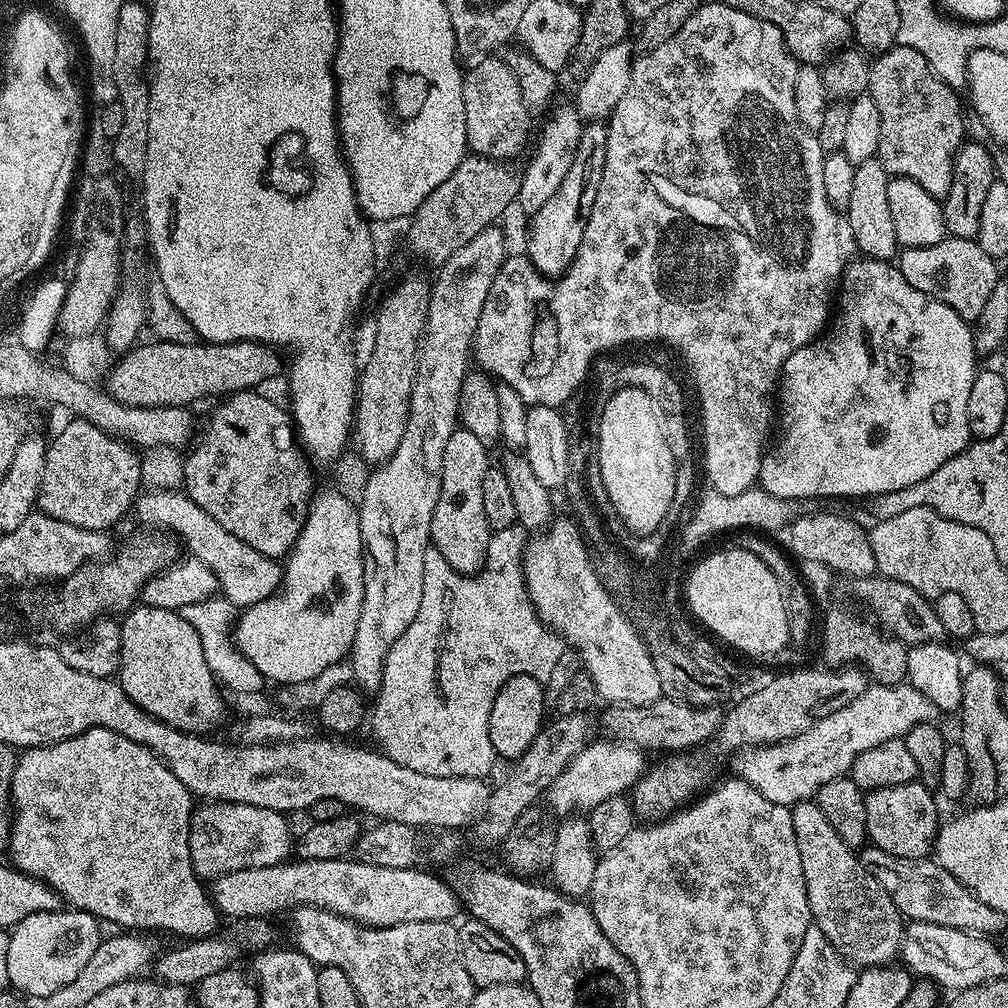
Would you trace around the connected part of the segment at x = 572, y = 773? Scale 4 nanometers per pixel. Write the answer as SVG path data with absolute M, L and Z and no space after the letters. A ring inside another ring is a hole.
M596 738L587 743L547 788L546 799L548 798L549 804L547 807L553 813L556 811L564 812L560 814L572 814L580 808L580 810L587 810L598 806L598 802L606 802L606 798L611 796L625 795L644 775L645 753L635 744L611 738L599 739Z

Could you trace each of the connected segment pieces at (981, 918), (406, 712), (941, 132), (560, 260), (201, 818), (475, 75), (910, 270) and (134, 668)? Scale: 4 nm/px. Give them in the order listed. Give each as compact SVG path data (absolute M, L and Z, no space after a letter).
M871 846L861 847L858 855L868 872L874 874L874 882L878 882L878 886L882 886L886 894L890 894L901 917L934 922L938 926L950 926L973 934L996 934L992 932L1003 930L1005 913L979 900L969 888L958 882L958 878L954 878L954 874L950 874L950 870L937 864L935 859L898 858L894 854L886 854L886 850Z
M518 523L498 530L488 543L484 567L475 574L454 570L436 548L430 546L426 550L422 606L418 606L414 622L410 622L398 642L390 646L390 654L384 656L382 682L374 694L376 705L370 708L370 728L372 724L372 732L380 743L377 744L379 751L394 762L442 778L487 777L492 760L497 759L494 746L490 746L488 727L498 690L516 674L534 676L541 682L549 678L566 645L540 621L536 607L528 599L528 588L524 585L524 549L529 539L529 533Z
M901 44L886 49L871 61L866 92L874 98L882 117L876 155L889 177L910 178L926 194L948 196L954 178L954 158L966 140L964 116L956 97L959 95L934 75L922 54Z
M585 123L574 162L570 162L570 170L566 170L562 186L558 186L558 191L542 205L542 210L531 213L532 225L528 228L526 255L529 262L544 276L563 276L564 271L574 262L578 246L582 246L584 215L594 202L594 194L598 194L598 182L602 182L602 170L606 166L607 137L608 130L603 123Z
M208 802L192 814L190 862L201 881L217 880L222 874L258 866L283 864L293 855L294 832L288 829L289 817L262 806Z
M489 54L486 56L479 57L475 61L476 64L472 69L463 73L464 85L462 86L462 106L464 107L464 113L466 114L466 138L468 139L469 149L477 156L488 156L491 160L503 160L505 162L515 161L515 156L523 150L524 147L529 147L530 138L528 142L528 119L530 119L530 113L526 105L522 102L522 90L518 90L518 78L514 78L512 73L512 67L504 61L499 55Z
M957 236L934 242L934 246L903 249L898 256L898 267L914 290L922 290L922 294L941 300L969 322L974 322L982 314L998 279L997 261L992 260L975 240L963 240Z
M136 606L120 620L120 633L122 648L118 683L143 712L149 712L154 718L178 730L193 734L211 733L211 728L216 728L223 722L224 700L220 697L221 685L210 666L206 666L206 654L202 654L202 638L198 638L198 630L194 630L194 626L186 622L186 618L182 618L179 612L171 612L165 608Z

